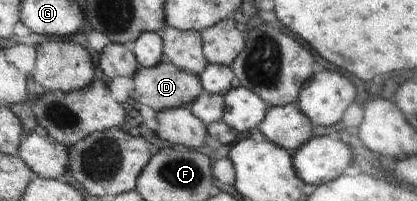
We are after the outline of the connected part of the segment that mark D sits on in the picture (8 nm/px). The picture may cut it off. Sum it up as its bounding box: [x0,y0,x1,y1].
[132,60,203,112]

